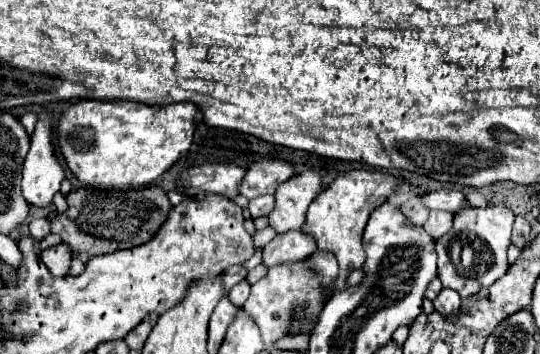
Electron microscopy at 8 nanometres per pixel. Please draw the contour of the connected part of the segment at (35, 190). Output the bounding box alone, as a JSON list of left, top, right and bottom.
[21,112,65,208]

